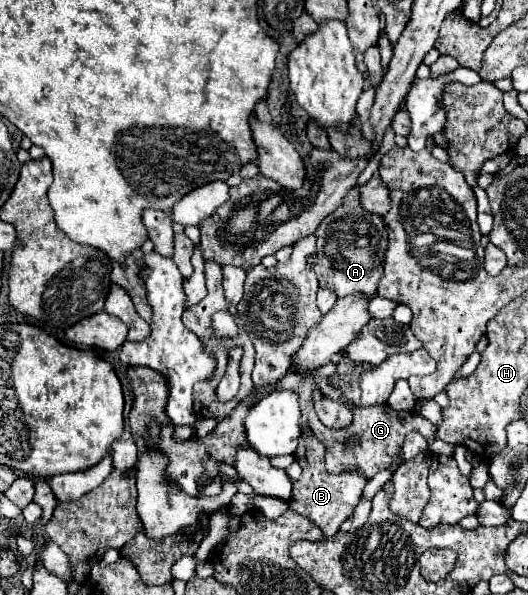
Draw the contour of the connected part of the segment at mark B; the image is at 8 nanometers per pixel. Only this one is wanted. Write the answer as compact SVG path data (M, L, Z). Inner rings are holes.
M318 442L308 444L306 464L302 466L300 480L294 482L292 498L290 498L288 504L294 512L314 520L322 528L326 538L330 538L340 530L340 524L352 514L352 510L356 508L356 502L360 502L362 490L364 490L368 480L358 472L342 472L342 474L336 474L336 476L328 476L326 468L324 468L324 450L326 448Z

